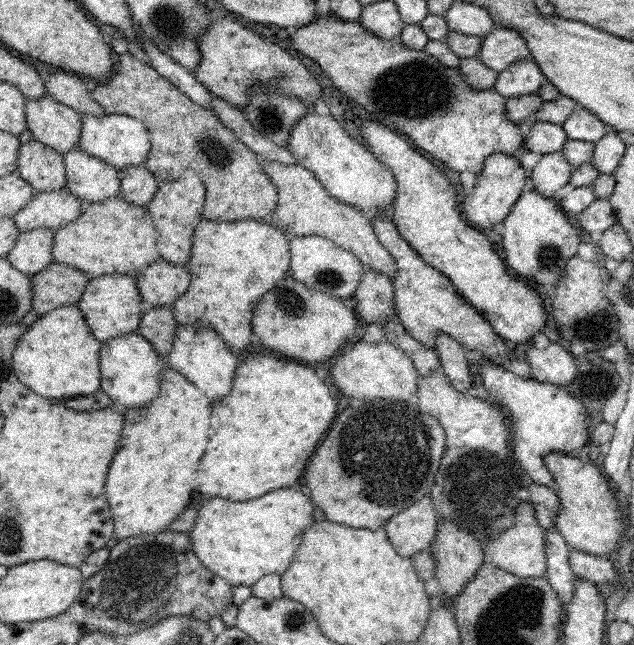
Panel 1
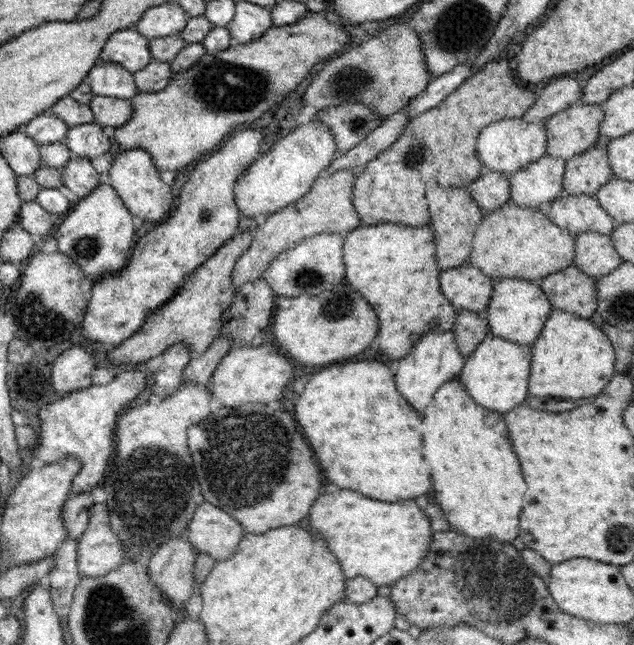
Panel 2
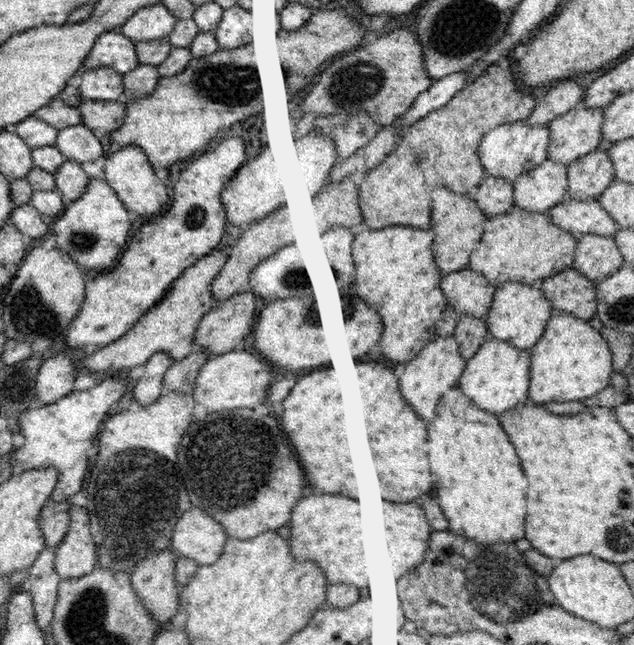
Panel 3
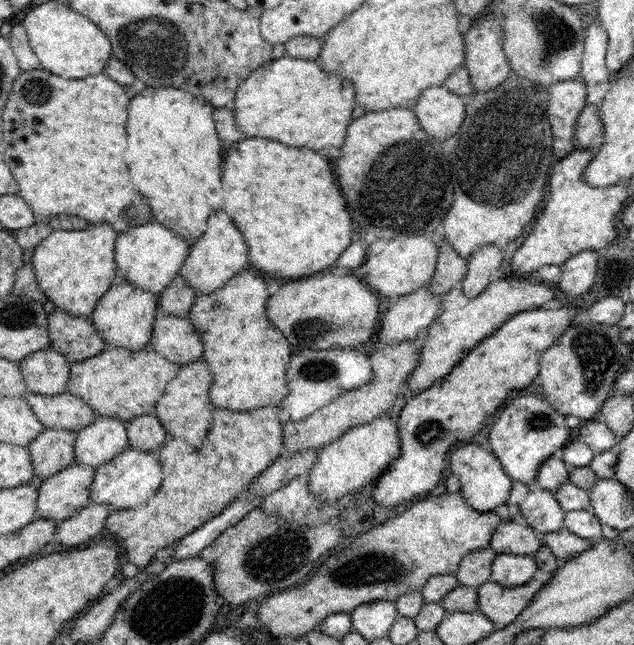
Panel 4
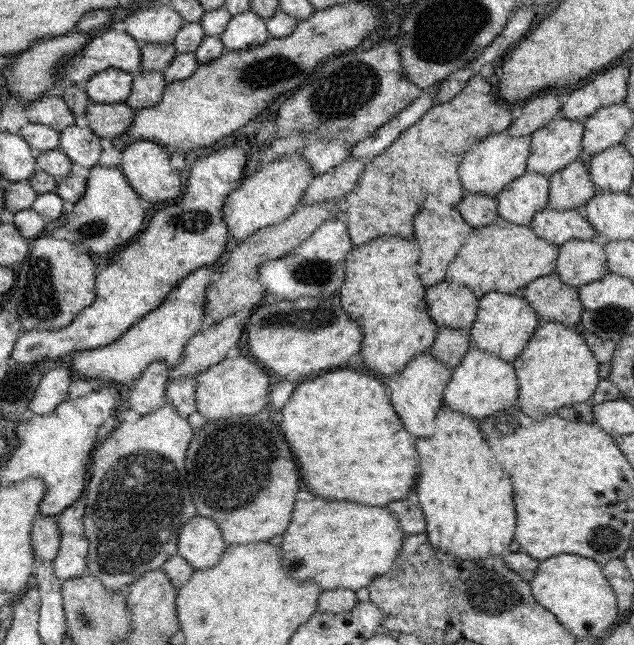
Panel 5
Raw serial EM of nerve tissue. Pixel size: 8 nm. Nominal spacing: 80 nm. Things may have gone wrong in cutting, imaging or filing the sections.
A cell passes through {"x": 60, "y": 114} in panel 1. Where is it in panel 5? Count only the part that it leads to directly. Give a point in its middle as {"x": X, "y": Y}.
{"x": 558, "y": 144}

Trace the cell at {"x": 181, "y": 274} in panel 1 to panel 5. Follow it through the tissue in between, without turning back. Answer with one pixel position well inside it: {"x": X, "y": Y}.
{"x": 453, "y": 306}

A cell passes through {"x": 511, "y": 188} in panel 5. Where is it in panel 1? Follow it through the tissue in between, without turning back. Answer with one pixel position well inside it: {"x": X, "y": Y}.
{"x": 88, "y": 179}

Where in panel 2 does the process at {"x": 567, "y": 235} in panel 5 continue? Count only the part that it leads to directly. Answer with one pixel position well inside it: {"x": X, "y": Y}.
{"x": 577, "y": 214}

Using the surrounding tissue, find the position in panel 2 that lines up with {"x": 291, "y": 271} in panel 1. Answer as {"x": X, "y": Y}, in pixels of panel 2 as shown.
{"x": 342, "y": 271}

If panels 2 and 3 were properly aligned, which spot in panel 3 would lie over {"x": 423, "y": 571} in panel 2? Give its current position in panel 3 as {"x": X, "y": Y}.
{"x": 433, "y": 570}

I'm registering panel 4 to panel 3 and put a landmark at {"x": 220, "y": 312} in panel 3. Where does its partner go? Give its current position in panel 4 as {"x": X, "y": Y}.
{"x": 402, "y": 339}

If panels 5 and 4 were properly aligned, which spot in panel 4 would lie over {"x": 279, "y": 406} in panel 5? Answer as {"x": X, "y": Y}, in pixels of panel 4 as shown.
{"x": 359, "y": 241}

